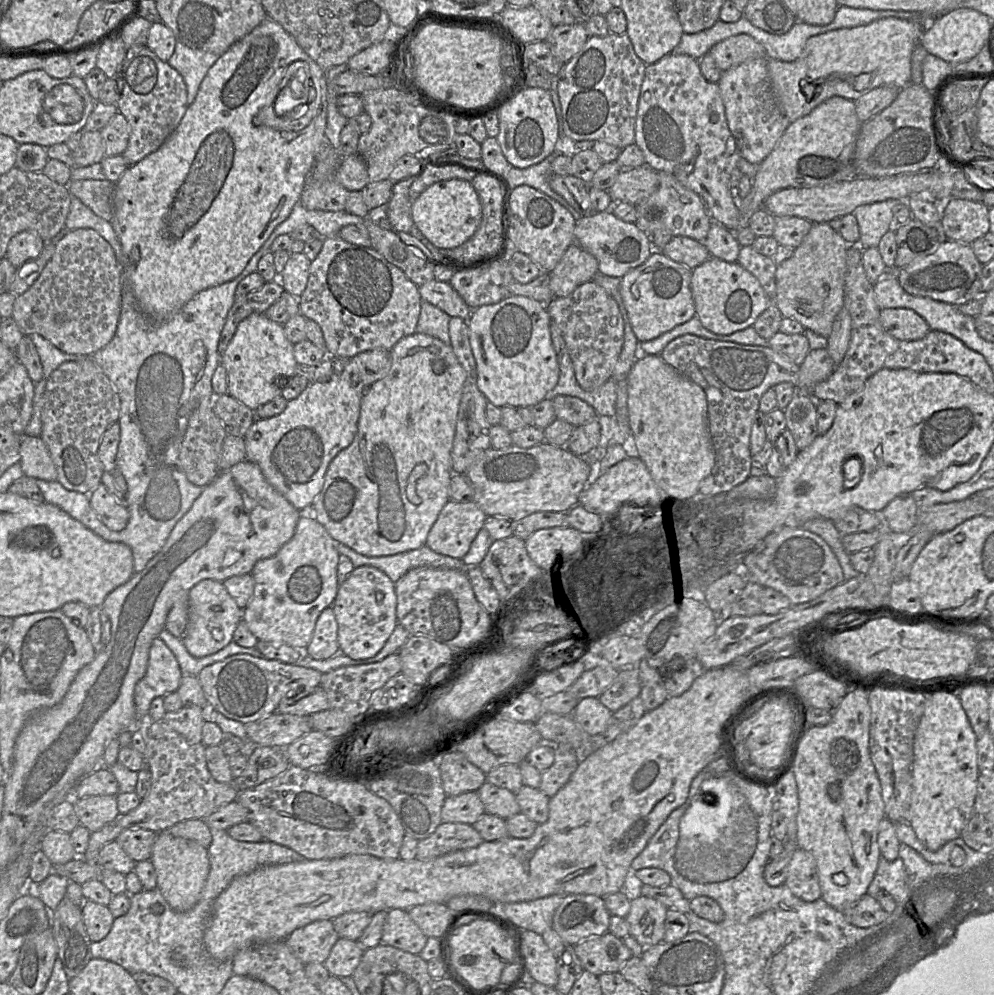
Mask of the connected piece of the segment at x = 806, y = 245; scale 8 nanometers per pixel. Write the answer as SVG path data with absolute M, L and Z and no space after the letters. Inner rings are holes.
M813 223L792 256L777 265L774 304L783 318L794 319L805 329L829 337L832 324L844 307L844 278L849 244L828 223Z

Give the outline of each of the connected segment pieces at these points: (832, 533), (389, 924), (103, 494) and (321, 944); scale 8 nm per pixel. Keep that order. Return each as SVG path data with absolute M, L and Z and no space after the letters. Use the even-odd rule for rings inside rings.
M815 518L808 520L801 527L820 536L830 546L840 563L845 580L858 576L859 573L850 562L850 554L843 547L842 534L835 528L832 520Z
M388 910L382 931L382 944L419 955L425 947L427 939L428 937L411 919L408 911Z
M102 483L88 495L92 509L107 528L112 531L126 528L129 521L127 508L120 505Z
M318 920L295 929L285 943L303 963L324 963L339 940L332 920Z

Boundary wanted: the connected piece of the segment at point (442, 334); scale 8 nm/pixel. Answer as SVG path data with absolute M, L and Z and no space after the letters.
M421 299L420 315L415 332L432 336L439 339L444 344L450 345L450 318L447 313L438 307Z

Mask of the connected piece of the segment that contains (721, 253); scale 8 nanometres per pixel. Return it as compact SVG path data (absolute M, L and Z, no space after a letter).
M712 221L703 243L712 257L726 262L737 262L741 246L736 239L735 233L723 225Z

